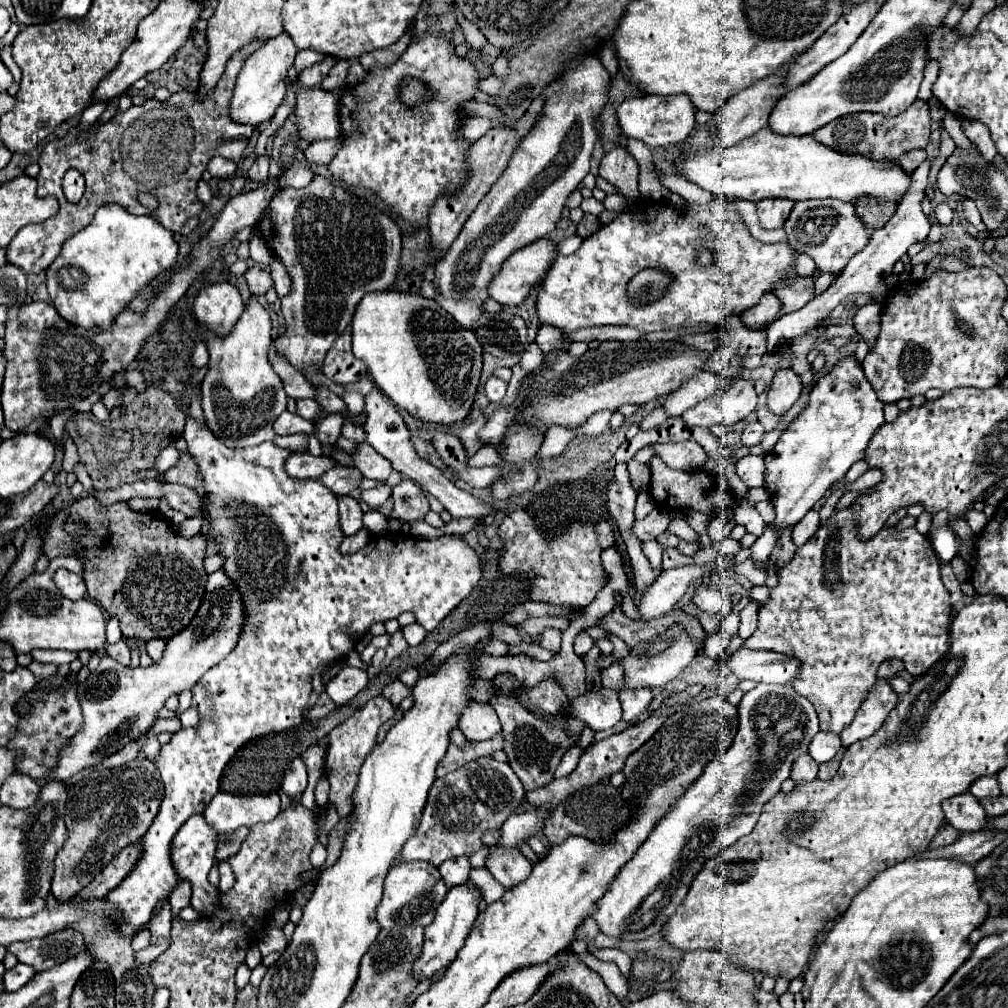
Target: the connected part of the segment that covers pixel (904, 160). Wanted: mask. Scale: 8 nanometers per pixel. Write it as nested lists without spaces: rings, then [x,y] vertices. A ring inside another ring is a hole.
[[[917,149],[917,151],[909,151],[909,153],[903,153],[903,157],[899,157],[897,161],[901,163],[901,167],[905,171],[915,171],[923,161],[925,161],[925,151],[923,149]]]

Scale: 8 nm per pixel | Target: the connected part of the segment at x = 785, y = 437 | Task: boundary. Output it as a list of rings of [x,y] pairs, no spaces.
[[[855,355],[841,357],[825,377],[821,377],[809,393],[809,405],[781,433],[773,451],[765,457],[765,487],[775,505],[775,521],[765,527],[763,535],[749,549],[755,569],[765,569],[783,529],[793,527],[807,511],[825,495],[825,491],[841,479],[849,467],[863,457],[869,439],[883,425],[883,405],[877,401],[861,363]]]

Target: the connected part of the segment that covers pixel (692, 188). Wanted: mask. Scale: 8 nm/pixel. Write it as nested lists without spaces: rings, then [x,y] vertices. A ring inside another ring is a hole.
[[[656,168],[657,176],[661,183],[673,193],[681,195],[685,200],[696,204],[709,204],[714,196],[698,187],[696,184],[678,175],[666,175]]]

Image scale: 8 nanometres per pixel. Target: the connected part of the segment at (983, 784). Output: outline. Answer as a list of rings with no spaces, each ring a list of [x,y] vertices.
[[[979,777],[977,781],[973,781],[973,785],[969,787],[969,793],[975,795],[977,799],[989,797],[989,795],[999,795],[999,785],[995,777]]]

